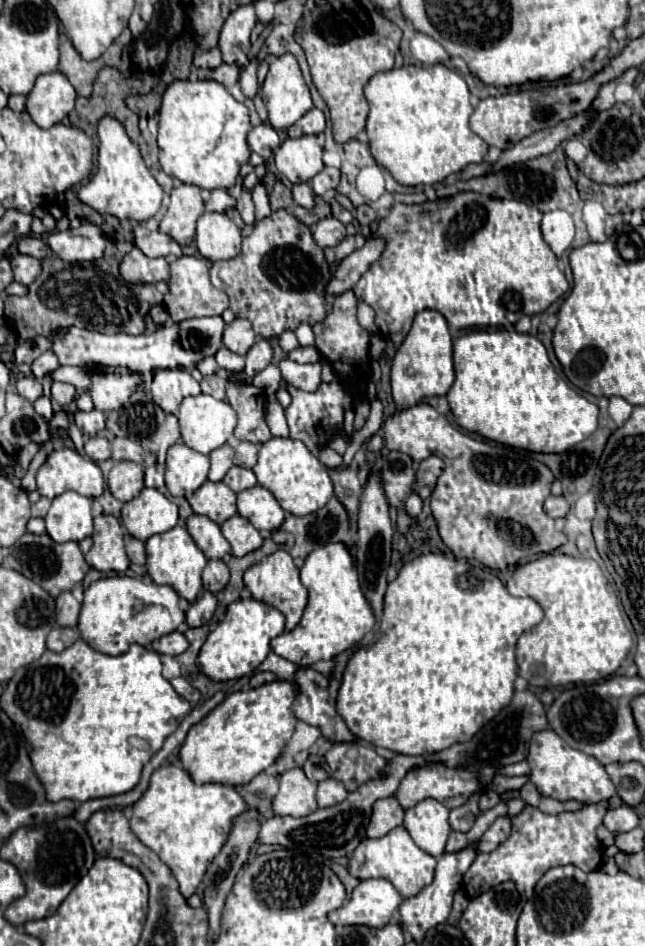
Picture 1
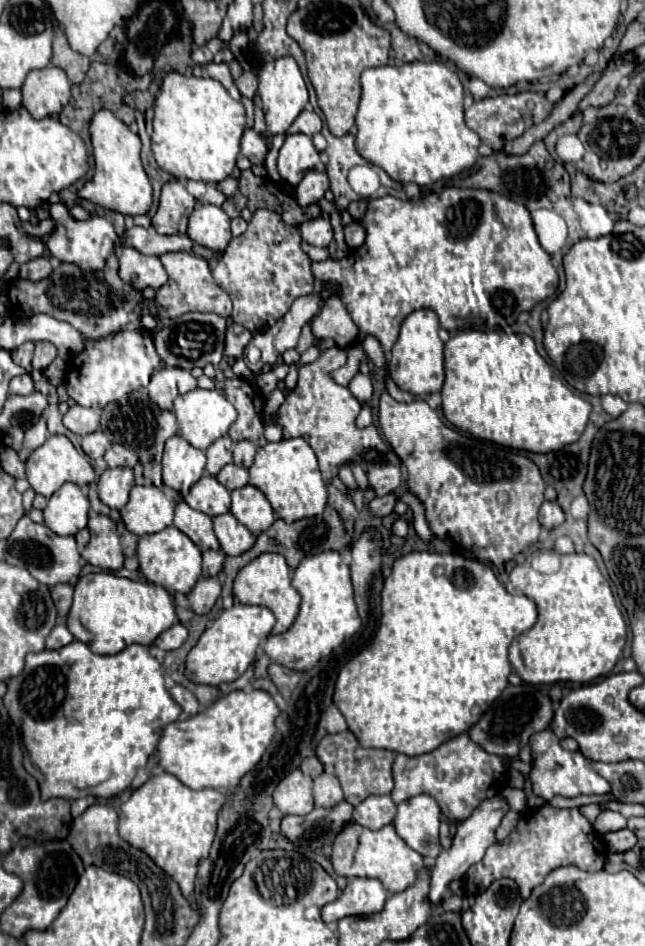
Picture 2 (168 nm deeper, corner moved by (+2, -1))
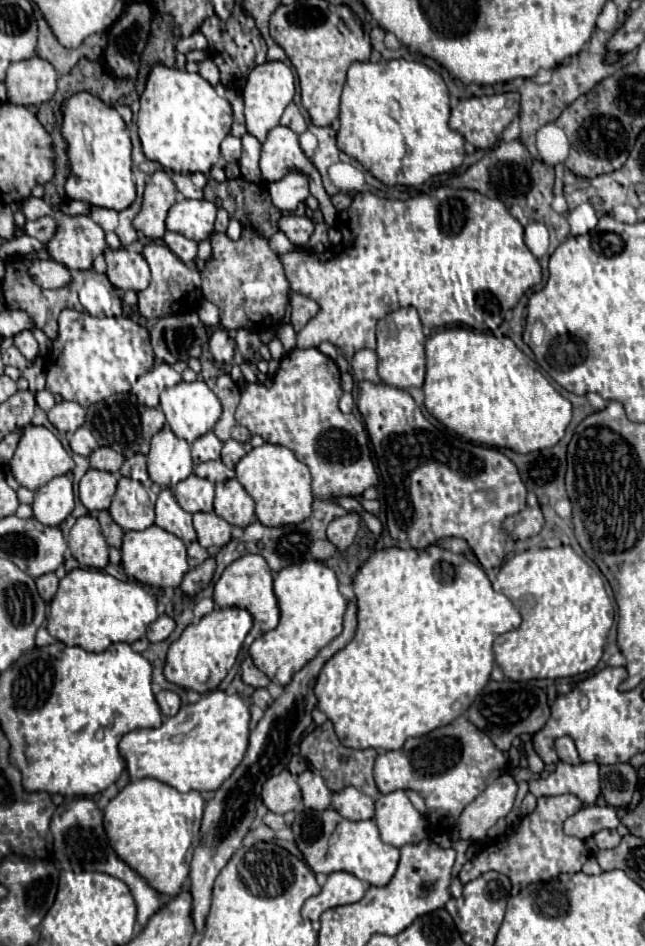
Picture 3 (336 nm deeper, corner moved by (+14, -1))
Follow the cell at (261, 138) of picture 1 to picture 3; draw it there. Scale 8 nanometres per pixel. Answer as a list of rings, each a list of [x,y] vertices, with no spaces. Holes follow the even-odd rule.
[[[227,135],[221,143],[221,155],[225,161],[239,161],[241,159],[241,139],[235,135]]]

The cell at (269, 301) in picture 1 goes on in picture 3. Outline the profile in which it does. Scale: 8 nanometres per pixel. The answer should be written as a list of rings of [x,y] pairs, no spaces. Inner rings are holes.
[[[245,225],[241,231],[241,237],[237,241],[229,239],[227,233],[213,233],[209,237],[213,253],[211,259],[205,261],[205,267],[201,271],[201,291],[207,301],[215,303],[221,311],[221,325],[225,329],[249,329],[255,333],[263,333],[271,327],[277,327],[285,315],[285,309],[289,305],[289,281],[285,277],[285,269],[281,263],[281,257],[269,247],[269,241],[257,233],[253,225]]]

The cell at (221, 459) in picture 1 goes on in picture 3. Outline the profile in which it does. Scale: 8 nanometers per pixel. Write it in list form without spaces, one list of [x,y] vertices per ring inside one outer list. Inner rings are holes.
[[[205,433],[203,437],[199,437],[199,439],[191,445],[193,463],[199,465],[199,463],[205,463],[205,461],[219,459],[221,447],[223,447],[223,443],[215,437],[215,433]]]

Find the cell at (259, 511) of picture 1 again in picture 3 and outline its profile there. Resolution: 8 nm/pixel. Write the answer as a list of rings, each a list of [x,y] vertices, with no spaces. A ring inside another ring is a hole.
[[[229,479],[229,483],[217,483],[215,513],[231,525],[247,527],[255,519],[255,501],[237,479]]]

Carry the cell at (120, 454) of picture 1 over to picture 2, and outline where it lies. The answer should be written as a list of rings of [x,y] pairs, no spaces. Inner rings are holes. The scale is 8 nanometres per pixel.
[[[115,443],[115,445],[105,453],[105,461],[107,461],[109,467],[135,467],[139,459],[137,459],[137,455],[135,455],[131,449]]]

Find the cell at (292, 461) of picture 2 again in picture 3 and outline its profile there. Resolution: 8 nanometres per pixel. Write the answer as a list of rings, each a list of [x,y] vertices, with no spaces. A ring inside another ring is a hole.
[[[263,443],[251,449],[235,467],[237,481],[255,501],[255,517],[267,527],[281,527],[289,523],[301,523],[311,515],[311,473],[309,467],[283,445]]]

